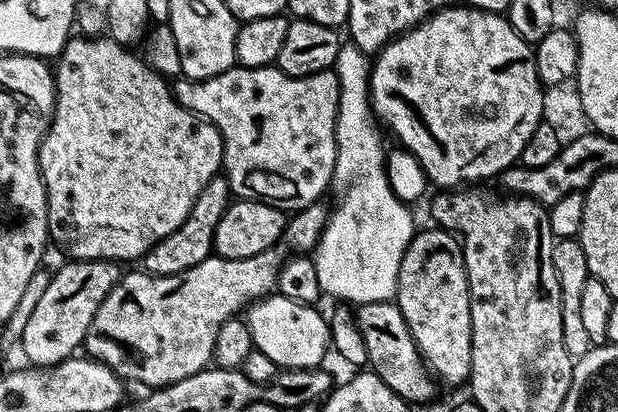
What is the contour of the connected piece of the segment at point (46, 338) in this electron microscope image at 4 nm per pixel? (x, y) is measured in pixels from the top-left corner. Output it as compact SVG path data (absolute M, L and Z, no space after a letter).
M81 259L67 261L59 272L52 274L49 289L45 289L41 301L37 301L37 309L33 309L33 317L29 317L23 330L21 346L28 364L44 369L55 367L84 346L89 325L93 325L93 317L97 317L97 309L101 309L101 301L109 297L120 281L119 267L118 262L106 259Z

